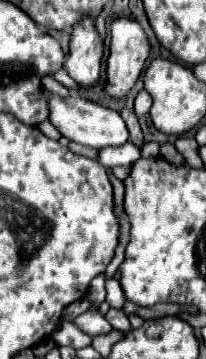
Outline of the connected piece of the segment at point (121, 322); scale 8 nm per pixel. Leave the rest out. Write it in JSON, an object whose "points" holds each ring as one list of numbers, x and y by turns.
{"points":[[111,308,111,310,105,314,105,318,109,320,109,324,111,324,115,330,119,330,119,332,123,332,123,334,131,330,129,318,127,318,127,314,125,314,123,310,115,310,115,308]]}

